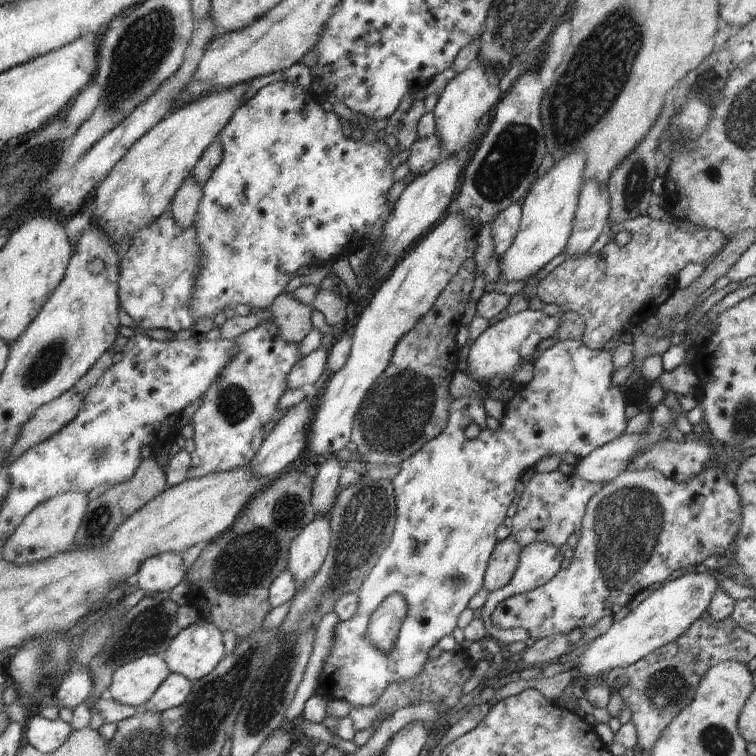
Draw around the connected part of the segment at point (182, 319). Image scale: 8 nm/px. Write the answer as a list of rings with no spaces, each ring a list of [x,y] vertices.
[[[169,210],[160,215],[151,225],[138,229],[132,234],[128,250],[121,256],[120,276],[118,278],[118,297],[120,308],[132,318],[137,327],[143,330],[162,329],[172,332],[190,329],[196,322],[190,316],[190,296],[194,294],[194,284],[198,284],[198,274],[202,274],[202,244],[194,226],[189,229],[178,228]]]

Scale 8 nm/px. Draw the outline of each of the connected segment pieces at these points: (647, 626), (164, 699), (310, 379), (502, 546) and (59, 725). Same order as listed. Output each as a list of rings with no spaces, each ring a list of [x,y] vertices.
[[[708,571],[703,574],[684,574],[662,584],[661,588],[644,602],[640,602],[634,610],[630,610],[622,620],[614,622],[604,634],[590,642],[574,669],[574,680],[600,676],[614,668],[626,668],[654,650],[674,642],[709,609],[712,596],[720,584],[719,580],[716,574]]]
[[[171,673],[160,687],[154,692],[154,695],[142,709],[154,714],[160,714],[168,709],[184,705],[188,694],[192,692],[192,684],[188,678],[177,673]]]
[[[320,347],[298,360],[298,363],[290,370],[286,382],[289,390],[305,387],[307,390],[317,388],[320,382],[328,376],[327,350]]]
[[[508,536],[506,540],[497,542],[484,574],[483,588],[486,591],[494,592],[510,582],[522,550],[522,546],[514,540],[514,536]]]
[[[32,712],[23,725],[24,740],[42,753],[56,752],[73,730],[64,720],[49,720],[36,712]]]

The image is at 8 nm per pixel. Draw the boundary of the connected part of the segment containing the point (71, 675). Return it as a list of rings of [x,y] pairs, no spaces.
[[[75,667],[58,684],[54,693],[53,704],[59,708],[74,709],[85,703],[93,694],[94,676],[87,667]]]

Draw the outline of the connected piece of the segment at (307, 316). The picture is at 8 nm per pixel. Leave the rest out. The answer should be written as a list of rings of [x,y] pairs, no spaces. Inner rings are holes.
[[[286,293],[276,296],[276,300],[269,307],[272,320],[278,326],[282,339],[294,344],[301,343],[313,329],[313,309]]]

